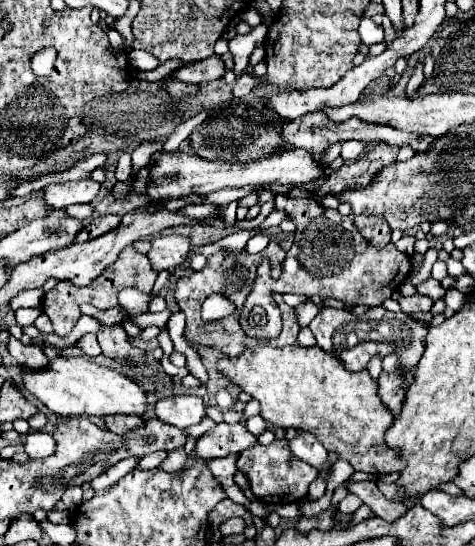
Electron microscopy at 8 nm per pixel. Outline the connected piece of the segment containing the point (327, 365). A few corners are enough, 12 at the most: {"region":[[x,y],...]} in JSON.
{"region":[[319,346],[247,348],[219,370],[277,428],[355,470],[399,472],[367,370]]}

